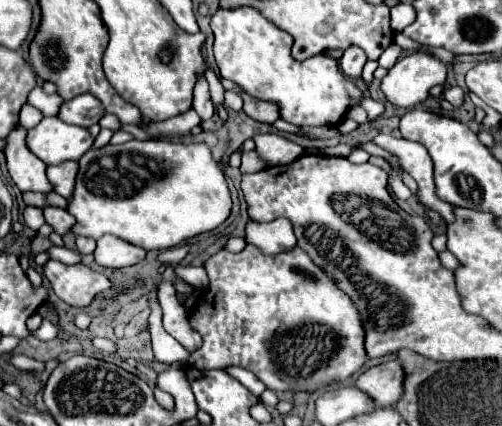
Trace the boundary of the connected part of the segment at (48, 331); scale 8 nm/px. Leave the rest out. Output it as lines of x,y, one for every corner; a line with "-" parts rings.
43,318
43,324
41,324
41,328
32,334
37,336
39,340
43,340
43,342
49,342
49,340
53,340
53,338
57,336
57,326
55,326
55,322
53,322
53,320
49,320
49,318

